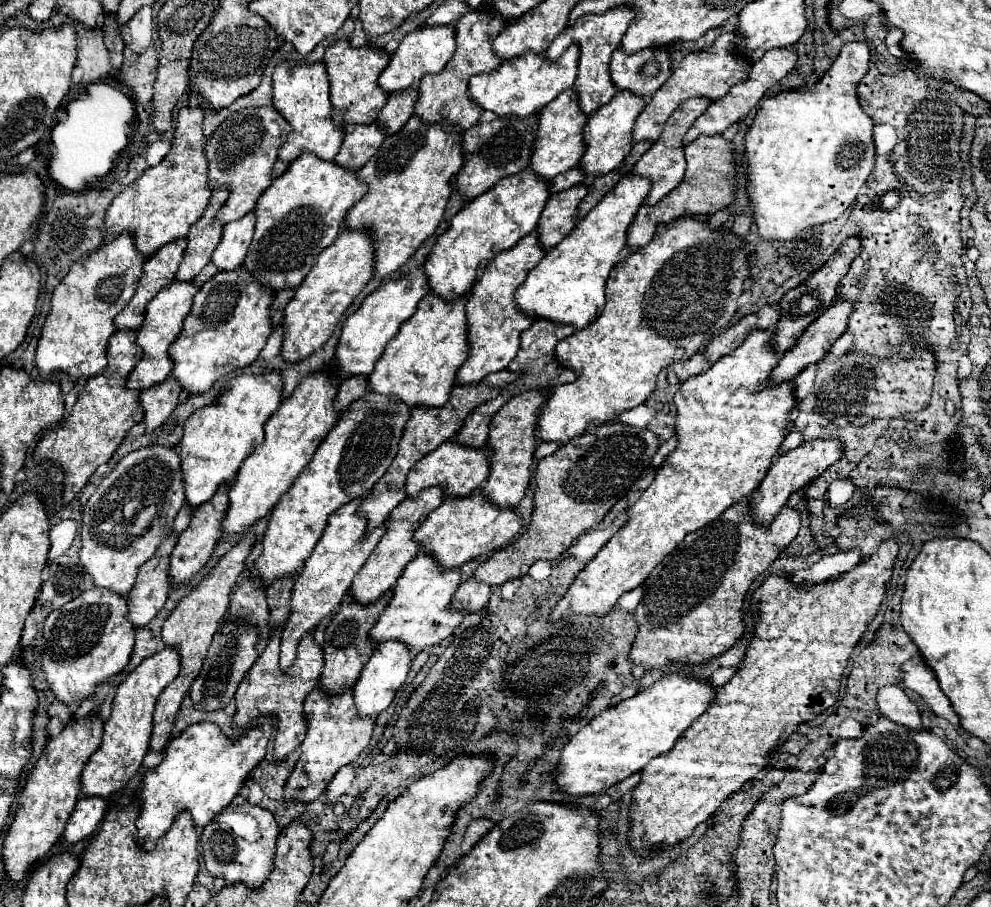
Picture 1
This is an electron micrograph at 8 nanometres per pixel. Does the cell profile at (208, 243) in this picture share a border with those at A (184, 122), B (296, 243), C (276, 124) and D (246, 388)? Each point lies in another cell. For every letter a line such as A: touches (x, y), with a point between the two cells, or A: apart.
A: touches (202, 215)
B: apart
C: touches (223, 204)
D: apart

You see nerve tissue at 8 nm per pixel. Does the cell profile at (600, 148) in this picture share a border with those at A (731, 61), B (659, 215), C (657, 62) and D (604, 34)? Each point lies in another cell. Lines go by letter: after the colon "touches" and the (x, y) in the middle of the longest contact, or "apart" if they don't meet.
A: touches (636, 119)
B: apart
C: touches (633, 92)
D: touches (604, 103)

